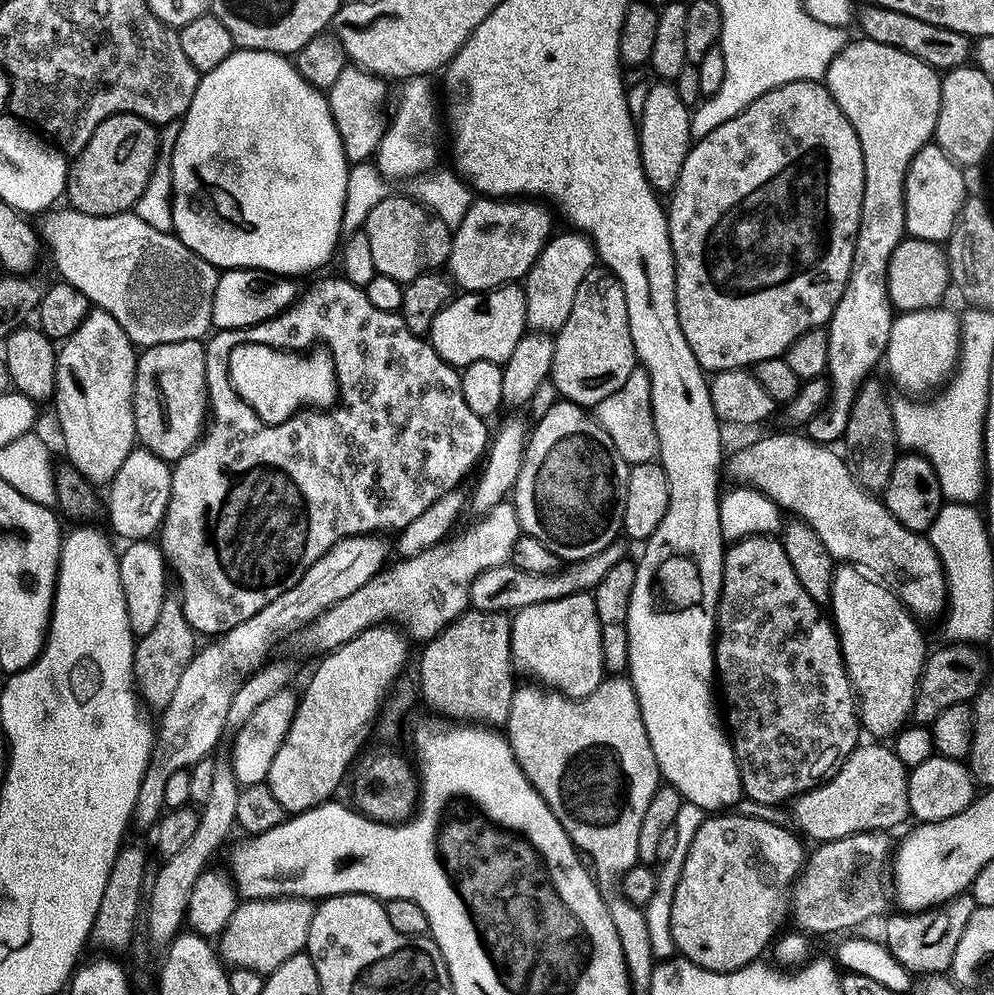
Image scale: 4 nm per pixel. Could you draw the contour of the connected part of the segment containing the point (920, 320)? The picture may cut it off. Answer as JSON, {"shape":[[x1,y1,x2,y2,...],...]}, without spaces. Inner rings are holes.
{"shape":[[937,306,913,312,901,312,893,319,890,326,886,365,888,364,888,372,892,375,893,382,904,391,901,393,907,394,909,397,923,397,923,392,935,393,937,389,948,383,956,371,957,364,960,363,960,316,944,307]]}

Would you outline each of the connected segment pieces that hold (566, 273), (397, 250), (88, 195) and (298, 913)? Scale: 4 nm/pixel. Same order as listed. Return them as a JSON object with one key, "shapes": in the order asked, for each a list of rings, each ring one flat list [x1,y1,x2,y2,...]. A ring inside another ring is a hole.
{"shapes":[[[575,230,567,231,549,239,522,281,528,328,533,332,555,334,560,331,566,318,570,318,570,306,574,306,574,294,578,294,578,286,582,286,582,278,586,278,588,271,597,263,592,241]],[[411,195,384,196,368,212,362,229,370,241,370,251,379,275,407,282,423,272,431,272,447,265,452,249,452,232,419,200]],[[119,112,106,118,90,134,90,142,71,161,66,185,66,200,75,211,91,216,109,216,119,212,131,212,136,207,138,198,146,190,156,165,156,157,160,155,160,132,157,125,151,124,138,114]],[[299,896,245,899,237,903,230,922,226,922,218,937,218,955,225,965,232,968,245,968,261,974,273,972,286,962,286,958,294,958,307,949,310,922,315,913,316,904]]]}

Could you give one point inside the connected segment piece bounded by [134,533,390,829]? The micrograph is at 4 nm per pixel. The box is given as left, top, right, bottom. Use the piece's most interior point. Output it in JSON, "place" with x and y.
{"place":[194,719]}

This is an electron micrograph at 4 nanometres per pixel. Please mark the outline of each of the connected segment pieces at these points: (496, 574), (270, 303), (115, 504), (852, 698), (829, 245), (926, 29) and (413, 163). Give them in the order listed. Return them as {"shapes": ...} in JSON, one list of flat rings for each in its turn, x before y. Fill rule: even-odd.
{"shapes":[[[614,543,590,558,569,563,554,572,530,574,526,570,513,568,511,563,488,569,471,584,469,603,473,609,480,612,515,614,520,608,534,606,538,602,550,602,575,592,587,592,595,589,598,582,602,582,606,570,610,570,610,566,614,566,614,562,625,559,626,552,623,552,620,547,619,543]],[[230,268,220,272,212,299,212,328,246,328,262,323,291,307,298,298,295,279,264,272,260,268]],[[143,446,132,449,132,453,118,466,118,474,107,485,106,516,112,528,124,542,146,540,159,533,164,515,170,502,170,482,172,470,169,461,158,458]],[[775,535,767,536,745,536,743,540,729,543,724,549,724,569,722,570,722,590,720,591,720,606,716,614,716,638,714,641,714,651,716,653,716,671,715,675,724,683,724,704,728,707,728,716,726,712,726,731,732,742,732,749,736,755,736,764,740,767,740,787,743,795,749,800,753,800,755,804,771,804,773,806,783,805,785,802,791,802,804,792,809,792,812,788,823,784,825,780,831,778,835,772,844,764,844,759,851,754,861,743,862,725,860,713,858,711,857,694,853,689,852,680,848,675,848,668,844,664,844,655,840,652,840,638,836,634,833,621,826,615,825,609,821,605,814,602,814,598,810,598,810,594,806,594,806,589,802,587,802,582,798,582,798,577,794,575,794,570,790,567,790,558,786,558,786,550,781,546,779,539]],[[818,80,786,82,759,96,753,104,746,106,746,110,730,118,730,122,722,122,722,126,710,130,710,134,699,137,686,154,686,162,682,162,682,174,678,174,678,182,671,189,670,196,672,201,667,201,666,211,676,267,678,326,682,326,682,334,686,334,686,342,690,342,690,350,694,350,694,358,698,358,705,373,728,372,732,368,747,369,766,358,783,356,794,338,806,334,811,328,824,328,827,325,848,288,864,197,862,146,850,118,842,114,827,83]],[[869,3,858,12,858,24,863,39,882,42,882,46,894,46,914,58,918,62,926,62,926,66,937,70,962,68,969,63,974,52,974,44,969,37,958,34,954,30,946,30,946,26,933,26,931,22,922,22,922,18,913,18,910,14,898,14,898,10,886,10,882,6]],[[409,77,399,85,396,114,392,120,389,119,374,158,385,179,408,180,431,171,437,165,440,126,434,92,429,82,427,77]]]}

